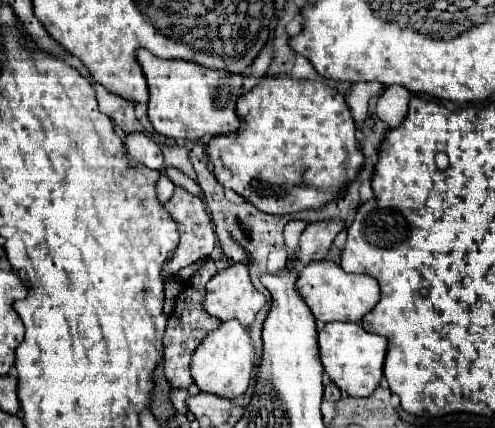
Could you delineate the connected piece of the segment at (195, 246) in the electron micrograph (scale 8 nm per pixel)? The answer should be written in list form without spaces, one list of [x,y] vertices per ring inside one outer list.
[[[175,187],[165,209],[177,221],[181,233],[179,249],[169,261],[169,267],[187,267],[193,261],[207,257],[215,247],[215,229],[209,213],[205,211],[205,203],[185,189]]]

